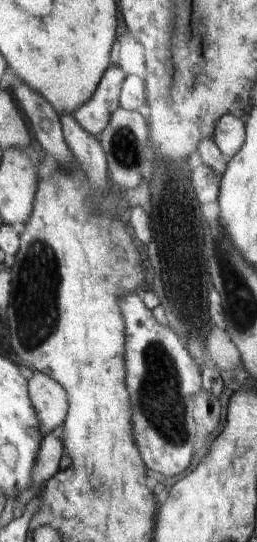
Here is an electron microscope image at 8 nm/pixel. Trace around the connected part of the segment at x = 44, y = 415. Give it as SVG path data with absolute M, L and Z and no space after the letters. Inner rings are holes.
M30 370L30 398L39 416L43 435L60 431L68 413L67 392L61 384L43 372Z

